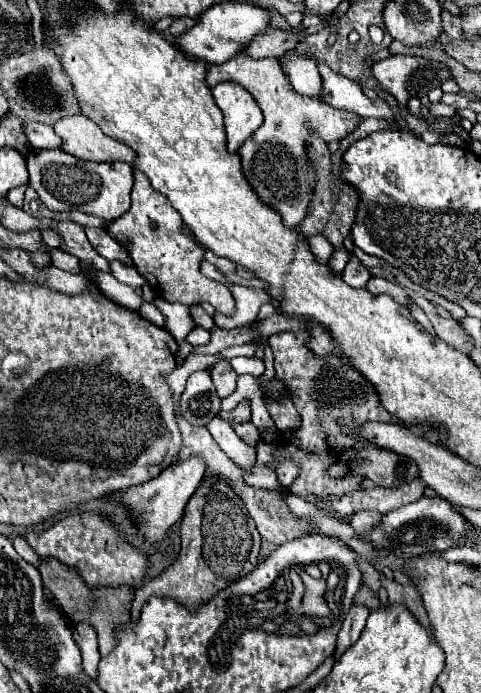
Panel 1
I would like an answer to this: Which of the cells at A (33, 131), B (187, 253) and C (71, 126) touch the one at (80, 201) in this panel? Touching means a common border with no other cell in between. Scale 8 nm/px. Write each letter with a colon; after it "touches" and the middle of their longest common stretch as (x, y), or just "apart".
A: touches (47, 148)
B: touches (129, 197)
C: touches (94, 161)

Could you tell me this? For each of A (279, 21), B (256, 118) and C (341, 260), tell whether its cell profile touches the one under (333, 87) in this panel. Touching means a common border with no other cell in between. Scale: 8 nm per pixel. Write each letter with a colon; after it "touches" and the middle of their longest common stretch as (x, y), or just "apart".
A: apart
B: apart
C: apart

